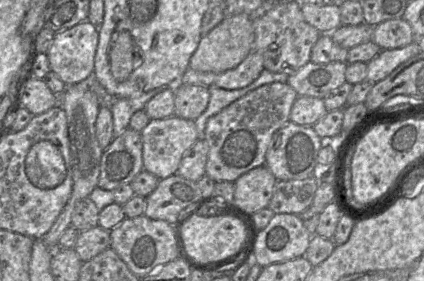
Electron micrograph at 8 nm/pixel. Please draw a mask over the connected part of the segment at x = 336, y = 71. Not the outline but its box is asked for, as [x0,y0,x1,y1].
[287,61,347,99]

